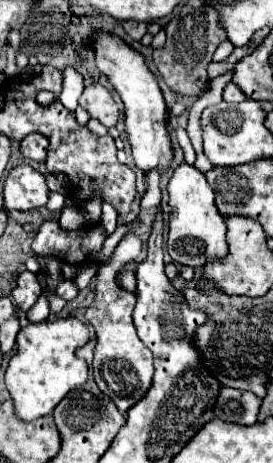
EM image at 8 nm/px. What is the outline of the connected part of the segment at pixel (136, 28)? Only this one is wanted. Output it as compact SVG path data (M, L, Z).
M128 20L128 22L122 22L124 30L128 32L130 38L134 40L140 40L144 34L146 34L146 24L144 22L134 22L134 20Z

